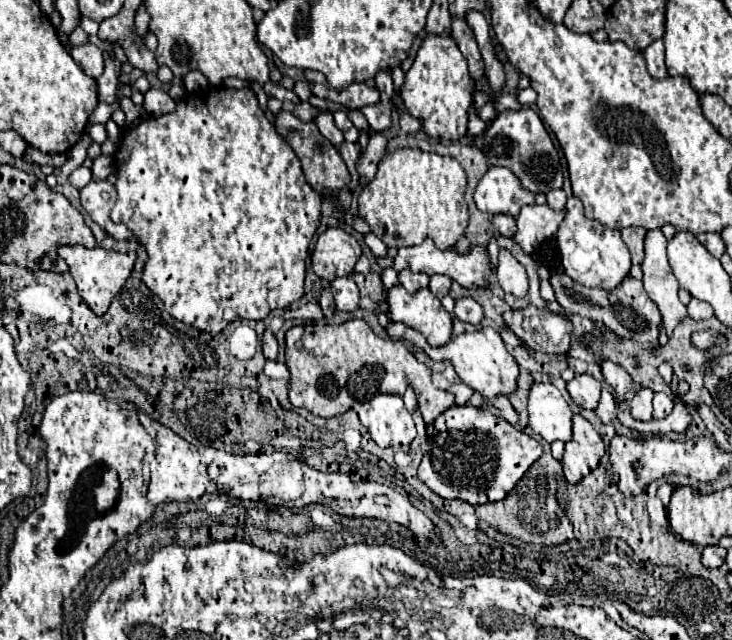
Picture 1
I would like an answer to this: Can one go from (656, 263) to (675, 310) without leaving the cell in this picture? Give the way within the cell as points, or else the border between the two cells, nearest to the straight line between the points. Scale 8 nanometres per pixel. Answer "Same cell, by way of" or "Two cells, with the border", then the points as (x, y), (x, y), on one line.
Same cell, by way of (660, 287)

